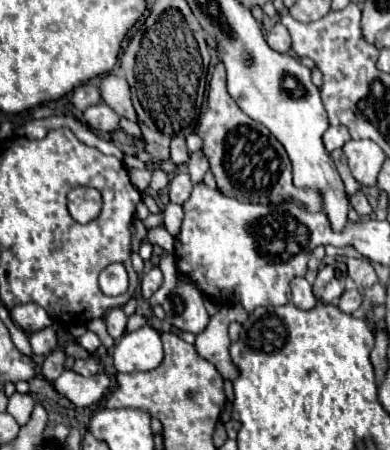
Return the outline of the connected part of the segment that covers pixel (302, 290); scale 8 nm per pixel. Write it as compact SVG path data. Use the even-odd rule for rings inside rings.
M294 277L290 281L290 289L292 289L292 303L298 309L312 309L316 305L316 297L312 293L312 285L304 279L304 277Z

